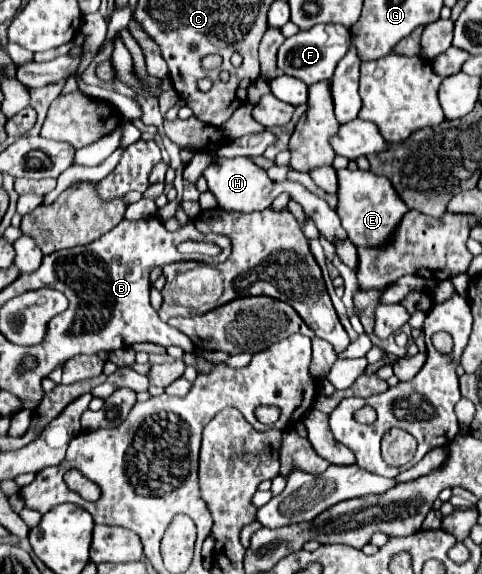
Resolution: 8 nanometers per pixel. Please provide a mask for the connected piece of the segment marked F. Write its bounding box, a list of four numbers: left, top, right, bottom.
[277,25,351,85]

